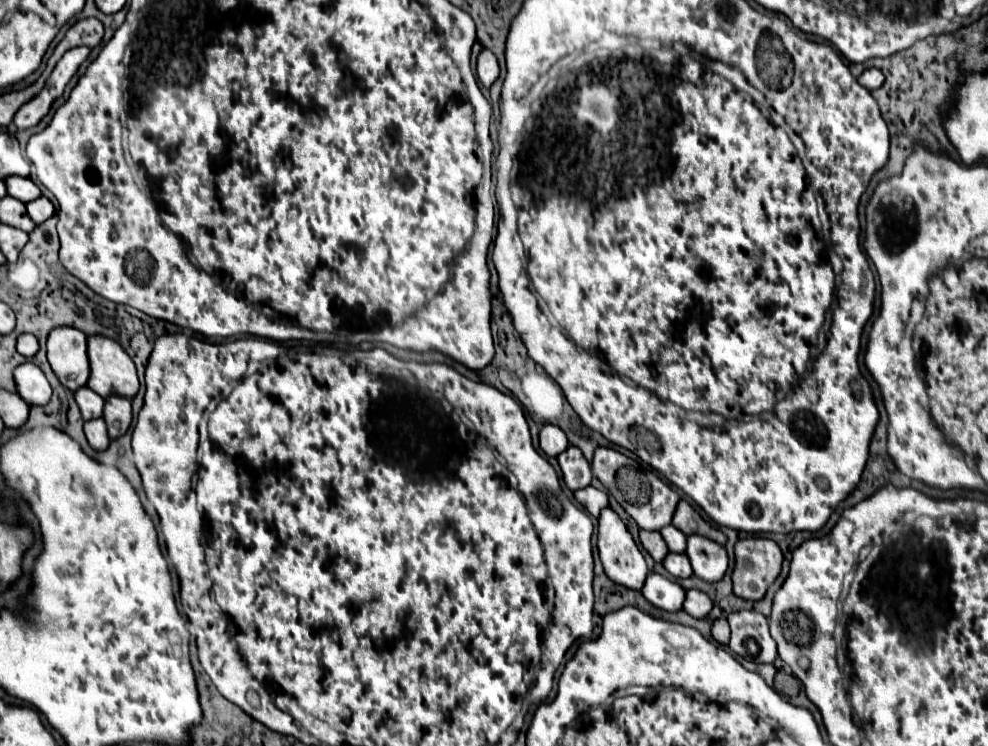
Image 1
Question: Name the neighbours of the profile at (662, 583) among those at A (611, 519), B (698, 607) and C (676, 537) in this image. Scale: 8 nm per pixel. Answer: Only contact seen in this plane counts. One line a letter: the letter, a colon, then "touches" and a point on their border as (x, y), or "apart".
A: touches (644, 580)
B: touches (684, 599)
C: apart

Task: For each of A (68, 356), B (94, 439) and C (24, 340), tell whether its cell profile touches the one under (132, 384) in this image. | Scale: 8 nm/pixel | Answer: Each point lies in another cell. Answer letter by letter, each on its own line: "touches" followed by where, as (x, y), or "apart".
A: touches (88, 360)
B: apart
C: apart

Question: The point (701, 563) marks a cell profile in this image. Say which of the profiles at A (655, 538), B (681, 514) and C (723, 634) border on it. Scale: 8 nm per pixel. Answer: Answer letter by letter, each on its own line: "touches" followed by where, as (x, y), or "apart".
A: apart
B: touches (707, 538)
C: apart

